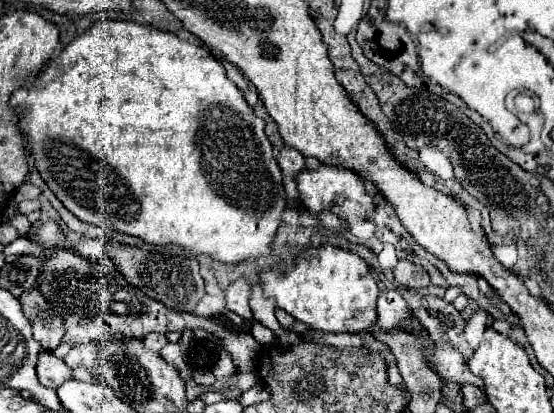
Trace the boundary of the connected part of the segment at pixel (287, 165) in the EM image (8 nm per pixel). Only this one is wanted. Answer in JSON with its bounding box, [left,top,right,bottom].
[276,148,304,182]

